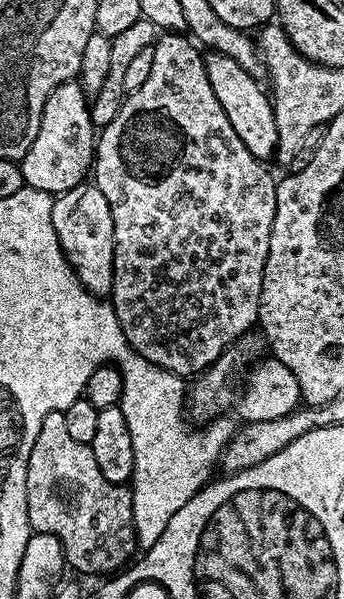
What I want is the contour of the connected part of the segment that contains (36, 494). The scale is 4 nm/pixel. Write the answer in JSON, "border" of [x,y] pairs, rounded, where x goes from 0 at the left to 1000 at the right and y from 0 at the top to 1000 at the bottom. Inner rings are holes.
{"border":[[[177,686],[125,699],[102,746],[90,746],[90,766],[78,766],[78,860],[96,890],[160,893],[183,907],[189,942],[203,952],[337,958],[378,942],[384,923],[404,917],[387,878],[384,815],[314,803],[276,773],[267,748],[218,740],[195,726]]]}

